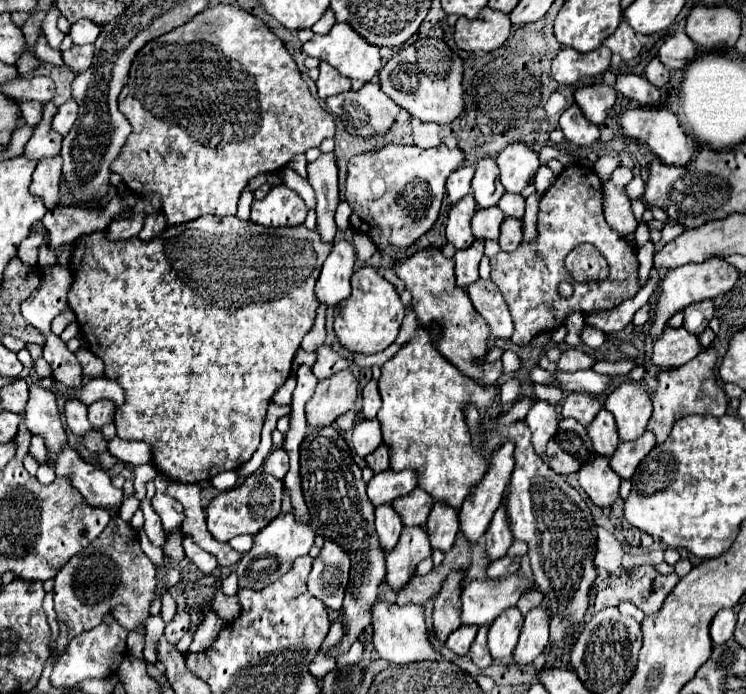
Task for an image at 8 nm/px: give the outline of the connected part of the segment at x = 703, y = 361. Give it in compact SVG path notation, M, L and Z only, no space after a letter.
M709 347L703 349L691 363L679 367L679 369L663 369L655 379L657 379L657 389L653 391L653 415L649 419L647 431L655 433L657 443L663 443L667 435L671 433L671 427L675 421L679 421L685 415L695 415L695 413L709 413L711 415L725 415L729 401L725 391L721 389L721 383L717 381L715 375L717 369L717 349Z

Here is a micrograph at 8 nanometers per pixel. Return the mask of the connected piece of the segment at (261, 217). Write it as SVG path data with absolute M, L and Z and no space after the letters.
M285 185L273 187L265 199L251 207L251 221L263 227L295 227L307 217L305 201Z

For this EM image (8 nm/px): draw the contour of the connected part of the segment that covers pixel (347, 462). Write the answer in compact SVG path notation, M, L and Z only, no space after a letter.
M331 425L323 429L309 427L301 443L301 479L311 523L323 529L323 535L339 543L351 557L351 577L345 589L341 621L345 635L335 647L331 647L337 649L337 653L345 653L371 623L371 603L375 603L377 587L385 579L385 551L375 535L373 525L375 507L367 499L361 469L353 461L349 445Z

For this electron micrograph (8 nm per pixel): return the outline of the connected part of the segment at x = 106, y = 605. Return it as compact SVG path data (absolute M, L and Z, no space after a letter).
M113 517L105 531L91 543L73 555L67 565L55 577L55 613L59 623L59 639L57 639L57 655L63 653L67 643L93 627L97 627L107 613L121 623L123 629L135 631L145 625L153 601L153 593L157 589L157 569L149 561L149 557L139 547L139 533L123 523L121 517Z

